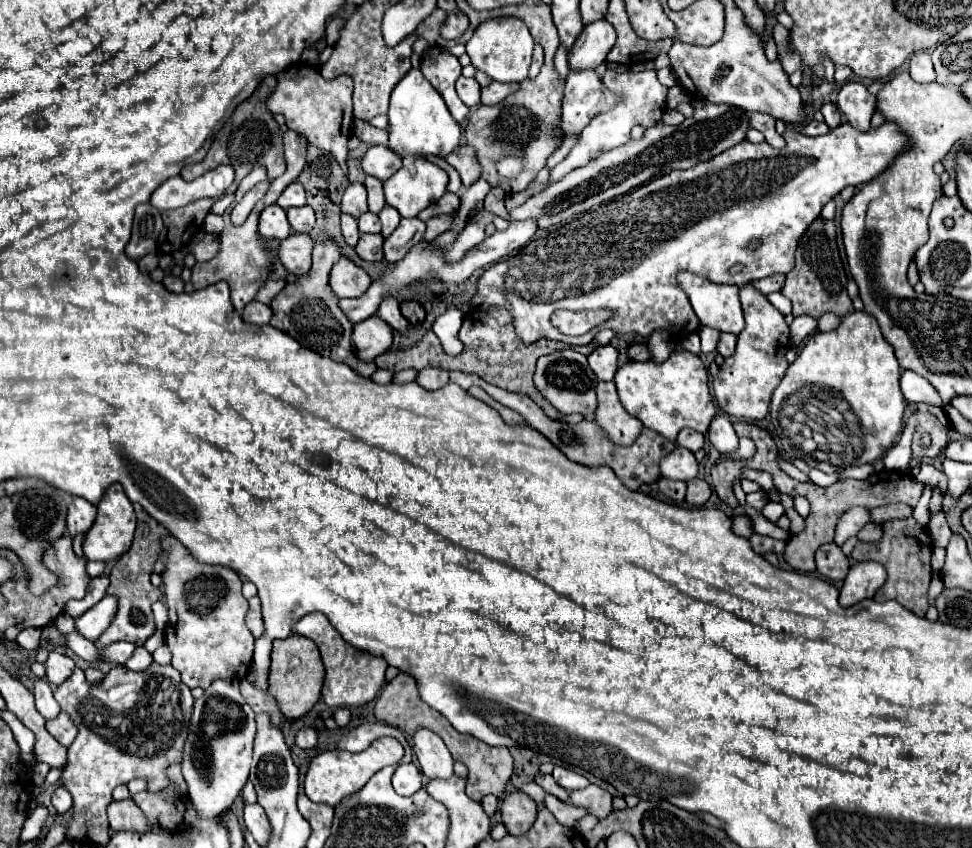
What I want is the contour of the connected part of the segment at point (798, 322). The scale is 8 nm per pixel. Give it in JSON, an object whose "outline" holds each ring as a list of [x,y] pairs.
{"outline":[[[801,315],[801,317],[795,317],[793,323],[791,323],[791,345],[801,345],[803,339],[807,339],[809,335],[813,335],[817,329],[817,321],[813,317],[807,317],[807,315]]]}

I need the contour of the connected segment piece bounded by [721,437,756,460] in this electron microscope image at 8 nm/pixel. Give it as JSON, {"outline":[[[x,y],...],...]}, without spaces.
{"outline":[[[742,437],[740,438],[739,449],[737,449],[737,453],[732,453],[731,455],[729,455],[729,457],[722,455],[721,460],[729,458],[747,459],[752,457],[755,451],[755,443],[753,443],[753,441],[749,439],[749,437]]]}

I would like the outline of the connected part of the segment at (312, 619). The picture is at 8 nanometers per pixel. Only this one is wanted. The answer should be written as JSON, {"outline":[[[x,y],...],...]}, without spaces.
{"outline":[[[309,613],[301,621],[293,625],[293,633],[299,633],[303,637],[309,637],[321,651],[323,663],[325,663],[325,683],[323,683],[323,701],[331,707],[359,707],[369,701],[373,701],[379,693],[379,689],[385,683],[385,669],[387,661],[383,657],[371,655],[367,651],[359,651],[351,647],[343,637],[337,633],[337,629],[327,621],[323,613]]]}

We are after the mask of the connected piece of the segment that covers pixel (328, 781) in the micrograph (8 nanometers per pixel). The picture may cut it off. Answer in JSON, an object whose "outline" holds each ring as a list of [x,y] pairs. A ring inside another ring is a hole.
{"outline":[[[381,737],[379,741],[373,741],[361,753],[349,753],[349,751],[339,751],[339,749],[319,753],[309,763],[309,771],[305,775],[305,795],[315,803],[337,805],[347,795],[357,793],[379,769],[387,765],[397,765],[401,757],[403,757],[403,747],[393,737]]]}

